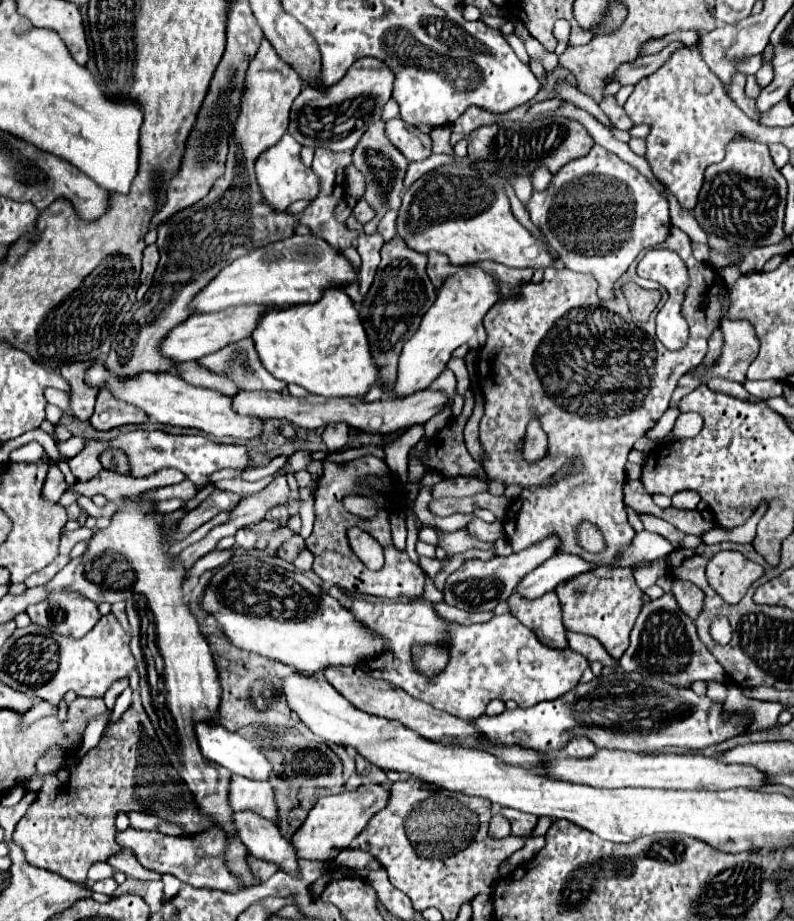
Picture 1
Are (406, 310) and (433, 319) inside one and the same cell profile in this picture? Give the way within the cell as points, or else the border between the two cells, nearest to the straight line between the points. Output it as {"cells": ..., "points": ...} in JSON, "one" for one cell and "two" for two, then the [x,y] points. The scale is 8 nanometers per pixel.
{"cells":"two","points":[[392,389],[397,378],[398,360],[401,351],[405,343],[417,332],[423,315],[427,313],[429,307],[435,302],[438,290]]}

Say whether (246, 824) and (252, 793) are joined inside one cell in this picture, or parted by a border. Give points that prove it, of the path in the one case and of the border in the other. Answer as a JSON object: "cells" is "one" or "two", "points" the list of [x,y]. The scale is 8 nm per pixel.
{"cells":"two","points":[[234,812],[249,810],[273,823],[279,824]]}

